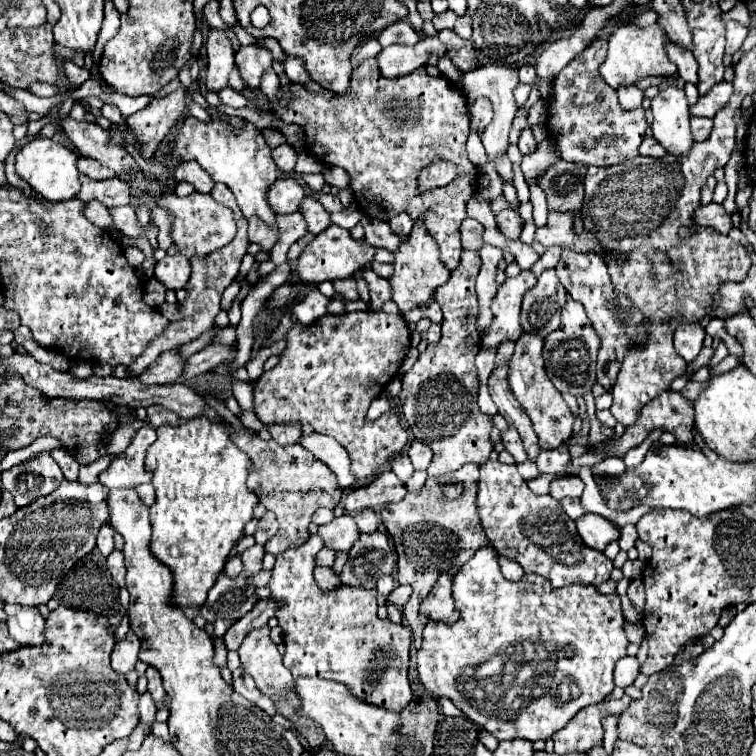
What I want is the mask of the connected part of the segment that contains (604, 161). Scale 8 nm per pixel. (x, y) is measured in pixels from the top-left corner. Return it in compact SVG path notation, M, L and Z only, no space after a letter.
M594 39L592 45L572 59L560 75L554 79L554 95L548 107L548 137L560 149L564 161L608 167L614 163L624 163L638 155L638 147L646 133L644 109L622 111L618 105L616 91L606 85L598 73L600 63L606 59L606 41Z

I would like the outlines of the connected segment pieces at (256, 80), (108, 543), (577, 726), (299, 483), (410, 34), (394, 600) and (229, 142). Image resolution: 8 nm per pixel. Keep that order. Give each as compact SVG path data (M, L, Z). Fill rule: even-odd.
M248 45L248 47L240 47L240 51L236 53L236 67L240 71L244 85L250 89L260 89L262 75L268 69L272 69L272 63L274 59L270 51L264 47Z
M106 523L102 529L100 529L100 533L98 533L98 549L102 551L102 555L110 555L112 553L112 549L114 549L114 543L112 543L112 535L114 535L114 531L112 531L112 527Z
M624 695L622 699L606 699L604 703L582 709L562 731L556 731L552 735L554 751L556 753L590 751L592 747L602 745L602 739L604 739L602 717L612 711L612 705L608 701L616 701L616 713L622 713L632 699Z
M230 429L230 433L234 443L242 451L246 451L246 455L250 455L254 463L256 471L250 475L250 489L256 491L260 503L264 503L268 511L276 513L280 523L278 533L266 543L266 551L276 555L290 547L302 545L310 537L308 525L312 513L318 507L336 507L340 503L342 489L338 487L334 475L328 471L326 465L322 467L322 463L298 443L282 447L274 439L262 441L258 435L254 435L252 429Z
M398 21L388 25L380 35L378 41L382 47L392 45L392 43L400 43L400 45L416 45L420 41L420 35L412 29L412 25L408 21Z
M398 585L390 595L388 595L388 599L386 599L386 605L396 605L398 609L402 609L402 605L408 601L408 597L410 597L410 593L412 593L412 589L410 587L406 587L406 585Z
M188 115L176 137L174 153L182 161L196 161L212 177L212 181L228 185L246 219L260 217L268 227L278 227L278 215L274 215L274 209L266 203L266 191L270 191L272 183L278 179L278 167L270 155L270 147L264 143L262 133L252 123L244 129L232 129L218 119L202 123Z

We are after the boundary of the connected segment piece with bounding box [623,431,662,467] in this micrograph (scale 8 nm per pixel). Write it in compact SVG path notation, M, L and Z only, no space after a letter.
M652 431L640 445L630 449L623 458L626 467L636 467L642 463L650 447L658 441L660 435L662 435L662 431Z

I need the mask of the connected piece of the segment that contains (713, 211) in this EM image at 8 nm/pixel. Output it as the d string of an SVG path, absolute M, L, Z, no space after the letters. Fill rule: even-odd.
M708 203L708 205L702 205L696 209L694 213L694 221L698 225L708 225L712 229L716 229L718 233L722 235L728 235L730 229L732 229L732 221L730 221L730 215L724 211L722 205L718 203Z

